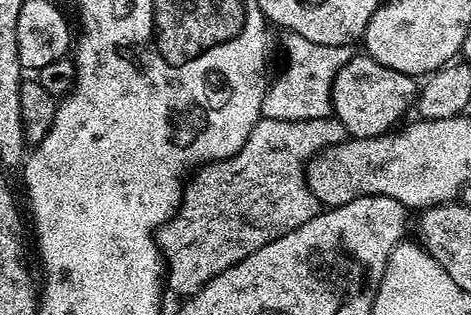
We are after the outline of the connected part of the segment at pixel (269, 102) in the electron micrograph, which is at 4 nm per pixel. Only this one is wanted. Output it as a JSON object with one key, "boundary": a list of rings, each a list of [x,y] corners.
{"boundary":[[[283,30],[278,43],[286,53],[286,65],[276,79],[267,86],[262,102],[262,116],[272,120],[320,120],[333,112],[331,87],[336,73],[354,56],[351,44],[323,45],[302,37],[295,31]]]}

